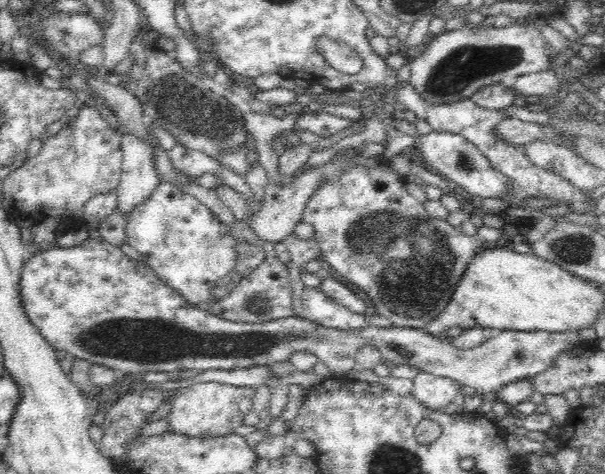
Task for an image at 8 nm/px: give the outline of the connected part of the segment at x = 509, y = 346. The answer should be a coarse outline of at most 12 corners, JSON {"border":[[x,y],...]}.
{"border":[[95,234],[29,257],[27,318],[53,349],[134,376],[383,362],[492,398],[576,332],[459,350],[393,325],[227,321]]}

